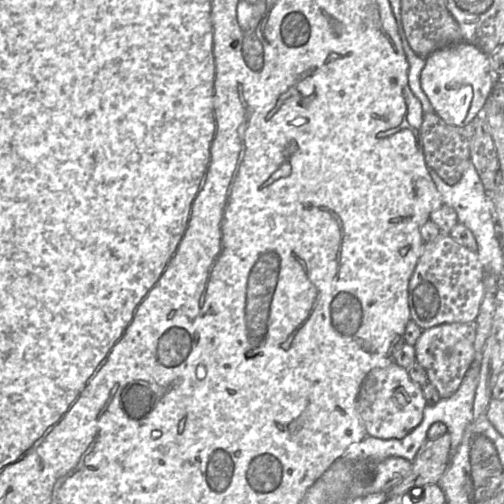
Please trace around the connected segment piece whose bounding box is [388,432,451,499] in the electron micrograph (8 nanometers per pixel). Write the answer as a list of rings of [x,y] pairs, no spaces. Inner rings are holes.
[[[447,432],[439,438],[427,440],[418,451],[412,463],[410,474],[388,491],[388,499],[411,492],[414,488],[421,488],[430,484],[437,484],[446,471],[451,460],[451,436]]]

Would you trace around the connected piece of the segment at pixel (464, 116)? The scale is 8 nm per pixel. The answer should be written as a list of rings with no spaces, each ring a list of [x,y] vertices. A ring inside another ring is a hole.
[[[461,41],[436,50],[425,60],[420,75],[421,87],[440,118],[450,125],[465,126],[482,113],[495,83],[490,55],[466,41]]]

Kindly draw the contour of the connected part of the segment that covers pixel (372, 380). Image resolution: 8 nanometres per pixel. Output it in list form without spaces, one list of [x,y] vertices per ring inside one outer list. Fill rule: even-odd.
[[[396,362],[384,368],[375,368],[365,377],[357,399],[359,417],[367,436],[380,439],[402,439],[423,419],[426,400],[423,388],[411,380],[407,369]]]

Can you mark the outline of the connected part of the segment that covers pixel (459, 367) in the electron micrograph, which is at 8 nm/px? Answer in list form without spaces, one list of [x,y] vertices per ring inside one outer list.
[[[475,321],[471,323],[444,323],[422,331],[415,347],[416,361],[425,369],[430,382],[442,399],[452,396],[460,387],[474,361]]]

